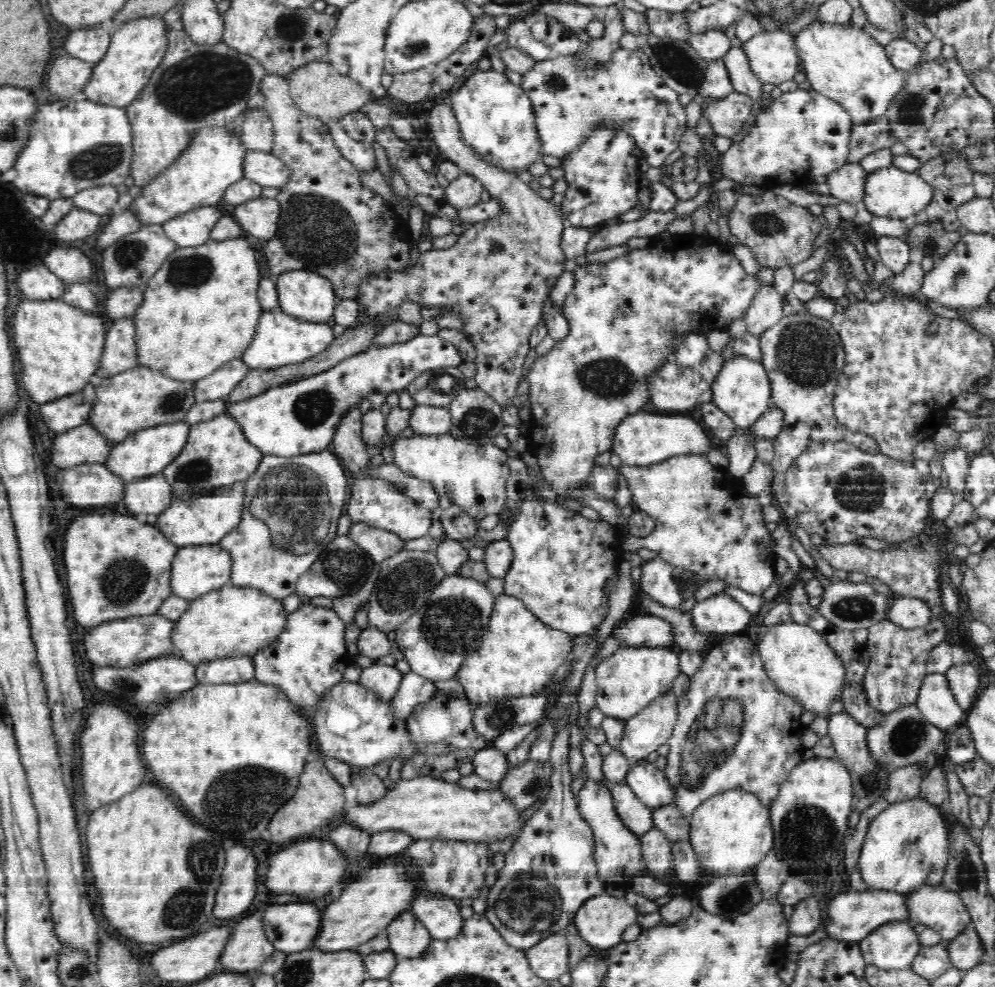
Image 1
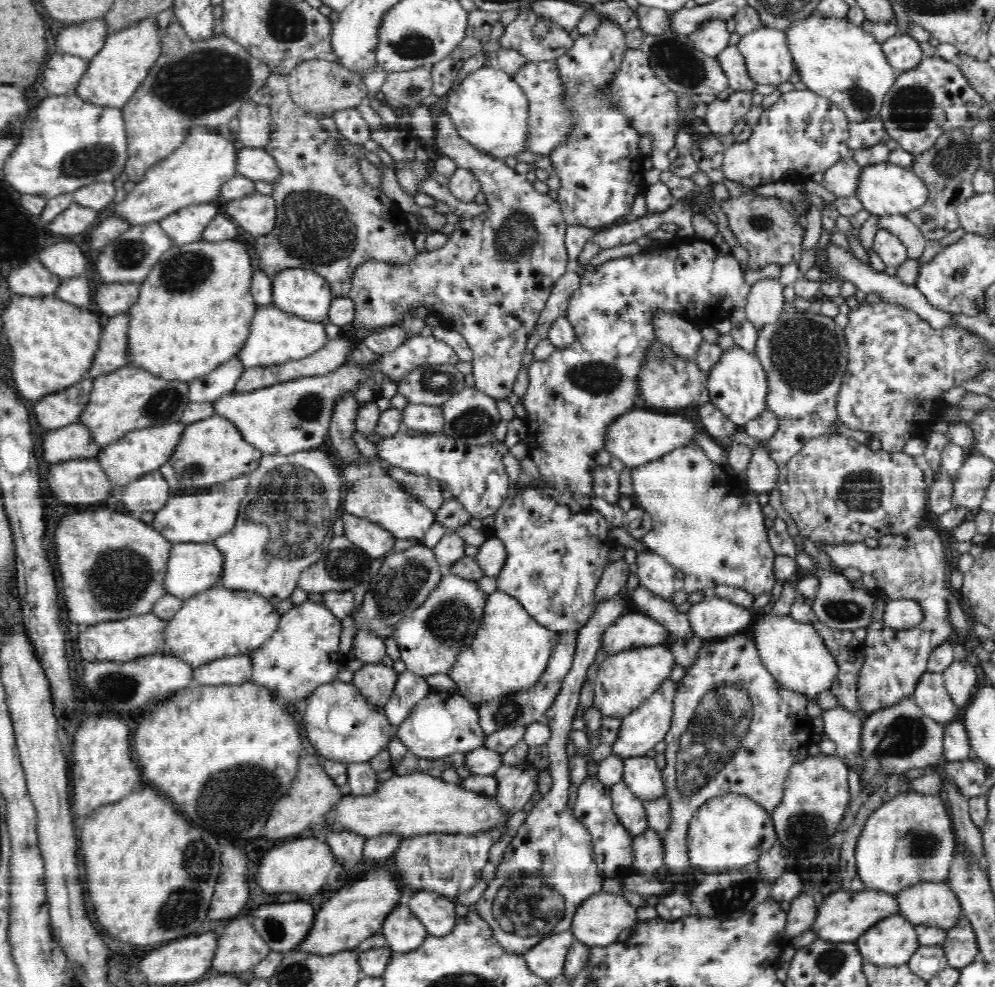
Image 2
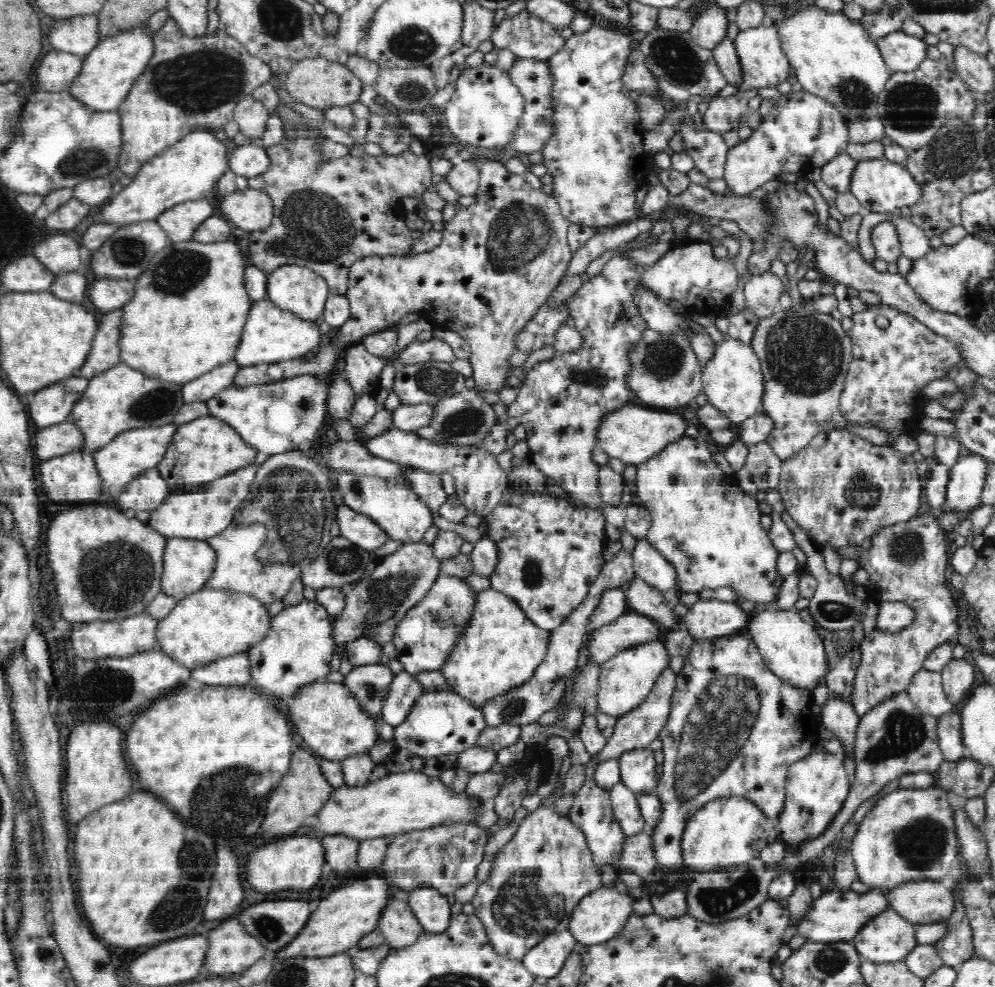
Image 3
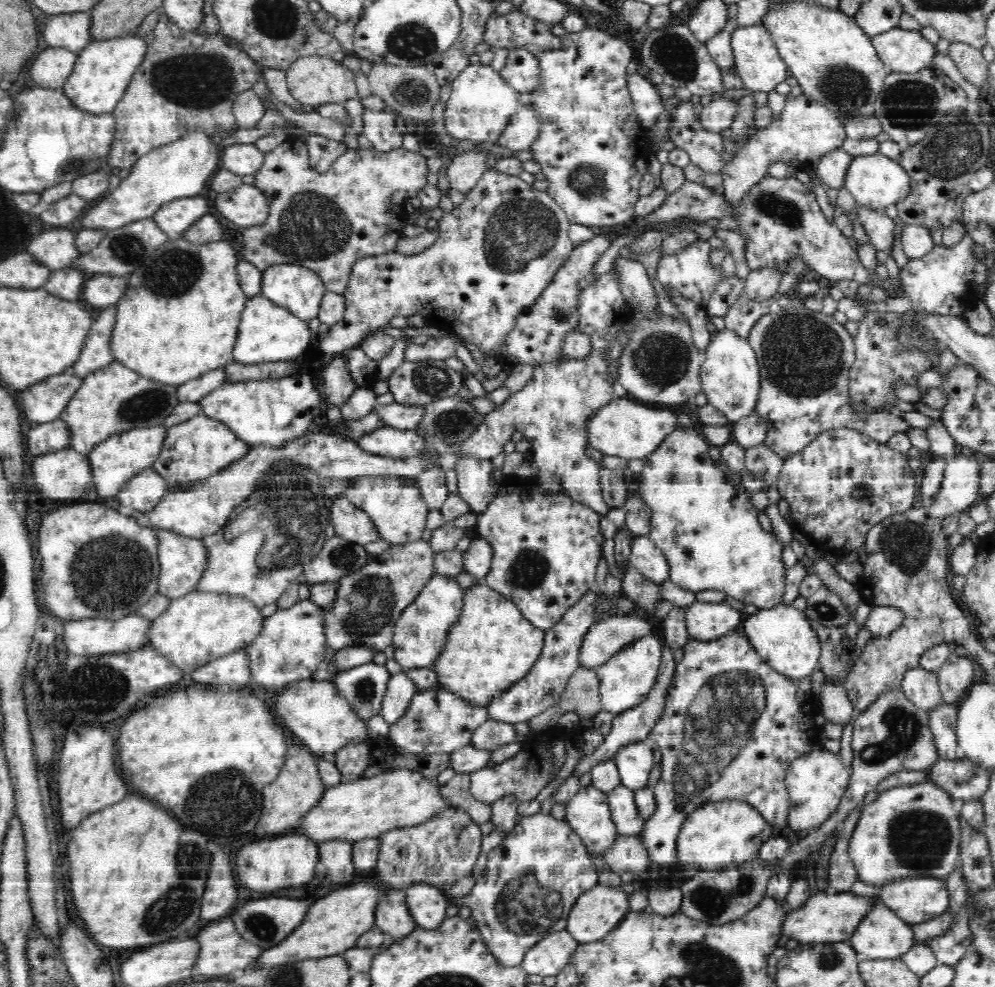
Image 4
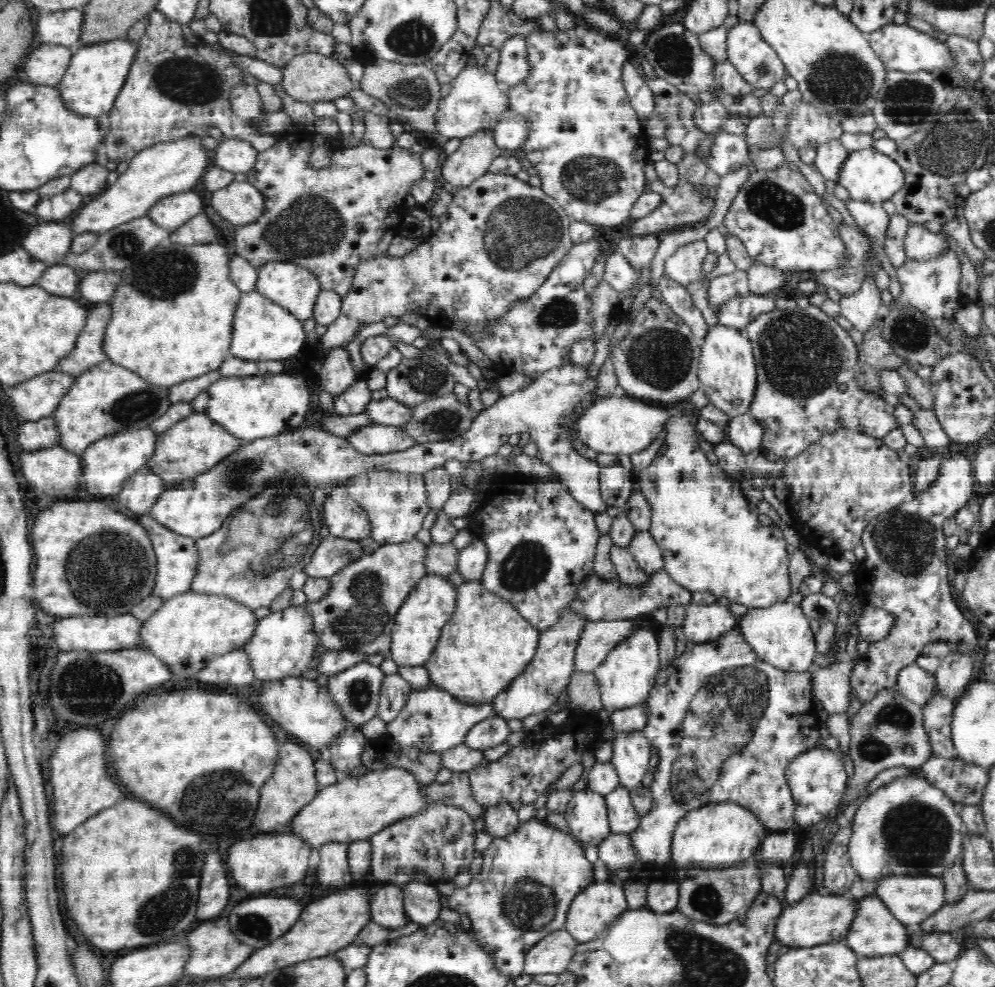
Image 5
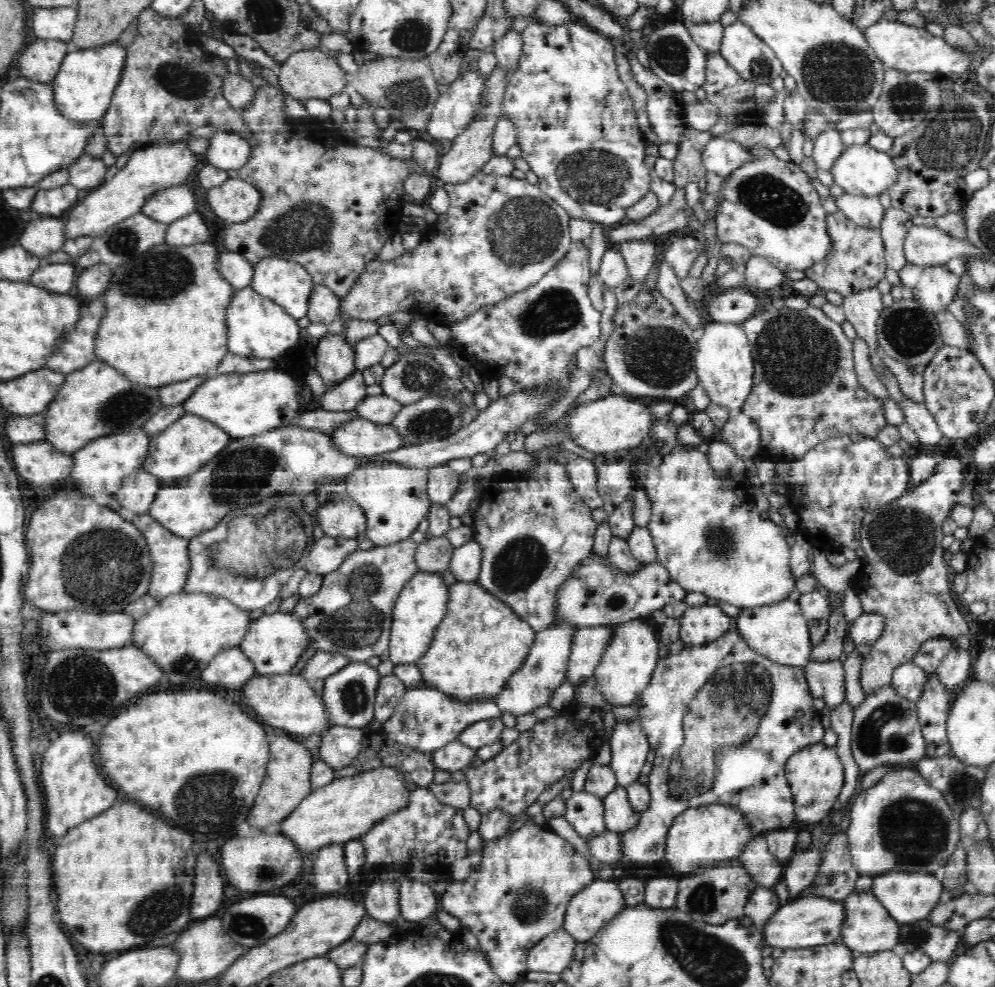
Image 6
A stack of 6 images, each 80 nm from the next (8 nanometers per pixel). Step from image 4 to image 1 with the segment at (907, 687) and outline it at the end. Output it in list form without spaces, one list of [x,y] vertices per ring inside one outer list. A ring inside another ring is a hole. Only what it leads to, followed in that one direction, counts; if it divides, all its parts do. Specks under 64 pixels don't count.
[[[943,672],[928,673],[924,678],[917,707],[922,717],[945,735],[962,726],[962,720],[969,713],[958,704],[947,674]]]

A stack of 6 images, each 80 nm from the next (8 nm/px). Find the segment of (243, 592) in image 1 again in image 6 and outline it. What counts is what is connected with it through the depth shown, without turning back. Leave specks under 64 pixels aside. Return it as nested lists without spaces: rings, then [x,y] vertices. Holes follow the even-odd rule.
[[[185,590],[163,598],[133,630],[132,645],[156,658],[165,669],[165,680],[180,686],[200,677],[202,669],[218,654],[239,647],[254,620],[250,611],[236,606],[229,598]]]

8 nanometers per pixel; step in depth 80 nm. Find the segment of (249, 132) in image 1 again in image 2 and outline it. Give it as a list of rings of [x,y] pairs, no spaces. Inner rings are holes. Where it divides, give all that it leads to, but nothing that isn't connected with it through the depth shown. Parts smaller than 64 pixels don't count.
[[[250,102],[240,110],[237,118],[239,119],[237,141],[241,149],[265,149],[269,145],[273,120],[266,105]]]

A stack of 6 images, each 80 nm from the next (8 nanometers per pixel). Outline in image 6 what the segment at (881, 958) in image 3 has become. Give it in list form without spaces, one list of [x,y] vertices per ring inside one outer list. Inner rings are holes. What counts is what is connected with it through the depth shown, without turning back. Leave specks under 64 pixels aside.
[[[870,890],[864,893],[852,893],[844,901],[848,903],[848,917],[840,941],[854,953],[871,955],[890,952],[901,943],[901,924],[891,917],[886,907]]]

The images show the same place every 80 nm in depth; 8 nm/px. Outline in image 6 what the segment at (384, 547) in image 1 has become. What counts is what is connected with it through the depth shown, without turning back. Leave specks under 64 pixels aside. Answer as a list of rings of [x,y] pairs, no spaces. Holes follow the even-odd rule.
[[[344,481],[326,483],[316,492],[316,518],[326,535],[356,539],[367,531],[366,513],[348,496]]]

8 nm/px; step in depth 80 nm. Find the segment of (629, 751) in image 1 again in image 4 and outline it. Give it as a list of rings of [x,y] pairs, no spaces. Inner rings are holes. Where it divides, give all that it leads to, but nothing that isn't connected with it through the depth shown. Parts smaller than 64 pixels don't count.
[[[665,647],[661,668],[652,690],[648,693],[646,701],[625,713],[615,716],[612,732],[605,737],[605,742],[594,752],[594,754],[582,758],[575,767],[575,770],[578,771],[578,773],[584,775],[585,773],[591,772],[594,768],[602,764],[601,762],[606,762],[607,760],[616,757],[616,754],[618,754],[622,748],[628,748],[628,746],[634,746],[634,744],[642,744],[642,742],[647,744],[651,743],[650,736],[652,736],[654,728],[656,728],[658,722],[662,720],[662,716],[664,716],[664,712],[666,712],[666,704],[668,702],[667,694],[672,688],[676,667],[677,664],[674,662],[673,652],[670,651],[668,647]]]

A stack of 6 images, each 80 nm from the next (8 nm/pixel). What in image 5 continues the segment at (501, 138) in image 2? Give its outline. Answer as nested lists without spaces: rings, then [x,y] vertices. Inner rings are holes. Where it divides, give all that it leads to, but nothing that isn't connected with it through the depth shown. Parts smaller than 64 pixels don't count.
[[[468,65],[452,80],[449,94],[441,101],[435,118],[435,132],[442,139],[462,140],[480,133],[493,134],[505,112],[511,112],[508,87],[500,83],[495,73],[490,72],[485,65]]]

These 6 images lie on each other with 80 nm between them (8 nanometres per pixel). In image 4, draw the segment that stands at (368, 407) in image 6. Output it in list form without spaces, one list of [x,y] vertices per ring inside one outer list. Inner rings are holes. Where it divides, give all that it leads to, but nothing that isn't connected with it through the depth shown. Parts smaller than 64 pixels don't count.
[[[392,403],[387,407],[378,407],[377,413],[386,421],[388,427],[400,430],[414,430],[421,426],[425,420],[425,405],[404,405]]]

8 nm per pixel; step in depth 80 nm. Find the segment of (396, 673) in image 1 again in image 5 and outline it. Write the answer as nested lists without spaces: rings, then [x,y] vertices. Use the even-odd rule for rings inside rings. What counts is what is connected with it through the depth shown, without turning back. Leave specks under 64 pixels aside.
[[[368,661],[330,676],[330,694],[354,725],[364,725],[378,715],[385,676],[380,665]]]

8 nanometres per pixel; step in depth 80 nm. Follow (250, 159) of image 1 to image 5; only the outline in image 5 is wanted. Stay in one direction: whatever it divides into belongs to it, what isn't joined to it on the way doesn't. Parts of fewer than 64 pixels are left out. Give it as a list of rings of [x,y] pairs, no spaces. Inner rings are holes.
[[[225,138],[214,150],[214,164],[224,170],[248,174],[257,163],[259,150],[251,142]]]

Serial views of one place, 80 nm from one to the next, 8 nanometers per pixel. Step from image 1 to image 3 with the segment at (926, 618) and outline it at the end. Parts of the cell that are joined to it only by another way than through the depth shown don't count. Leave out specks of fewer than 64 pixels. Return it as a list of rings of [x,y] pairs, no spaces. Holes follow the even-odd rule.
[[[903,600],[880,601],[877,628],[896,632],[909,627],[916,620],[915,608]]]

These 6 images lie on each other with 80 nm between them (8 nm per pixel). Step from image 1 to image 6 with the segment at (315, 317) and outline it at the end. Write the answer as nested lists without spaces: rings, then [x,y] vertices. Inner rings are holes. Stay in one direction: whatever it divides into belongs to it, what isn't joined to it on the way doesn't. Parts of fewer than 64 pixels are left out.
[[[266,258],[265,261],[254,265],[255,274],[251,288],[262,297],[268,298],[276,305],[282,306],[294,318],[304,318],[309,313],[313,301],[314,284],[313,276],[297,263],[282,260],[282,258]]]

